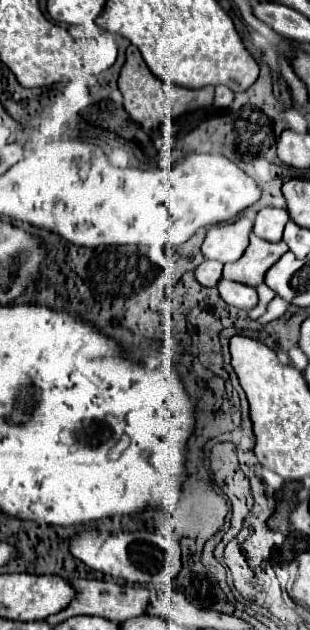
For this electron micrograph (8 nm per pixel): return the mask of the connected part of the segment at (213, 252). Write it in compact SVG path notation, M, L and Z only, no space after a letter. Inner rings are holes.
M242 216L224 226L212 226L202 244L202 254L206 260L218 260L222 264L236 262L246 246L252 232L252 220Z

